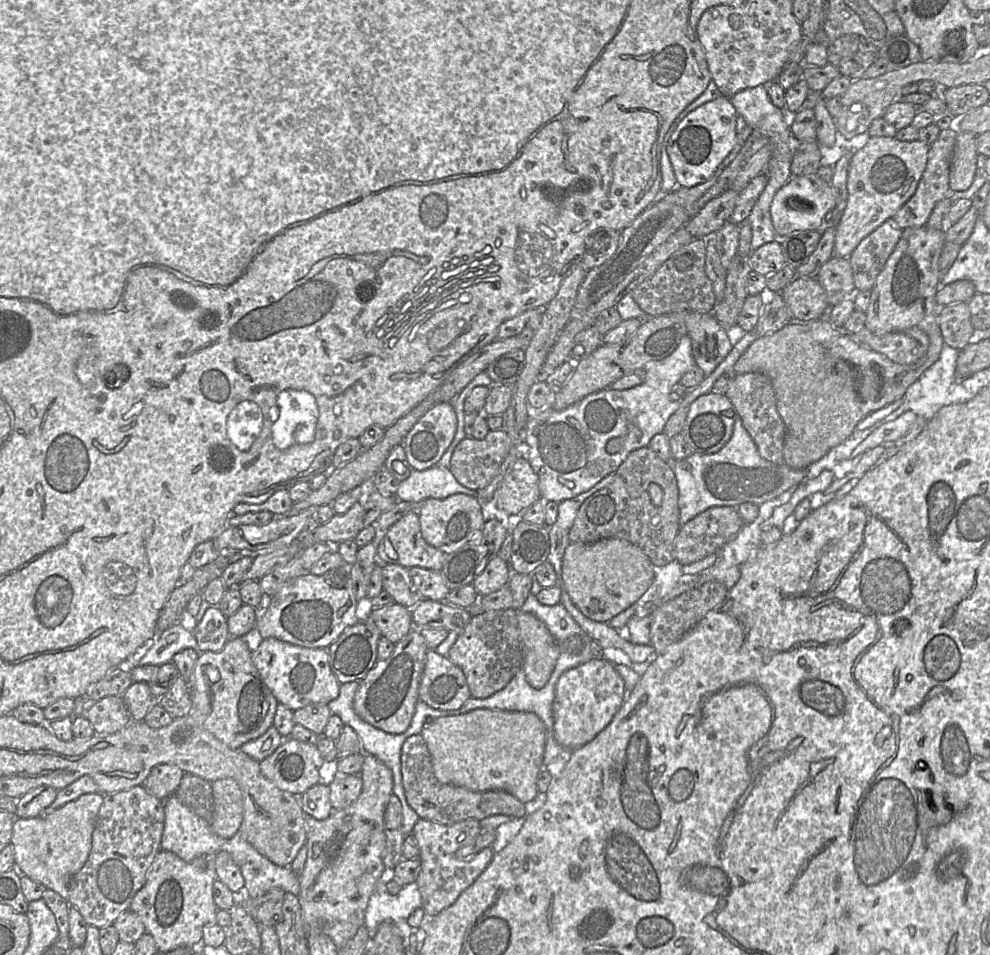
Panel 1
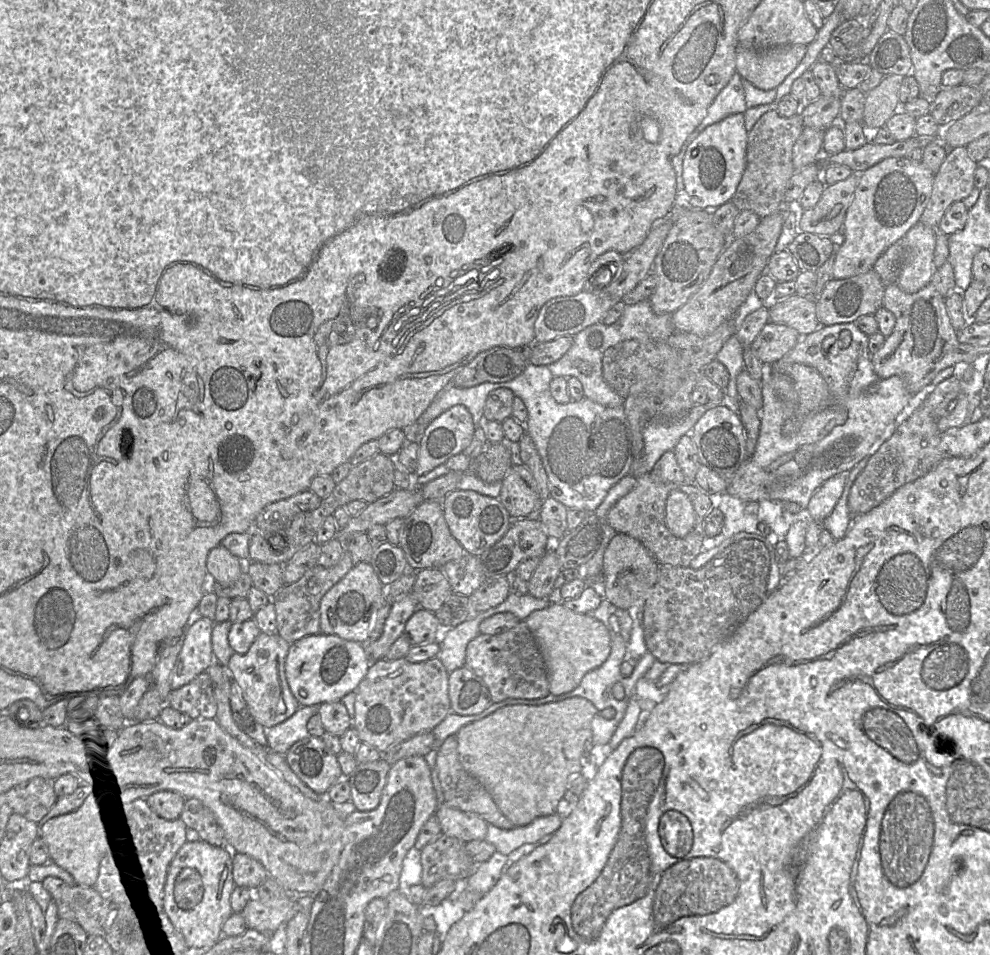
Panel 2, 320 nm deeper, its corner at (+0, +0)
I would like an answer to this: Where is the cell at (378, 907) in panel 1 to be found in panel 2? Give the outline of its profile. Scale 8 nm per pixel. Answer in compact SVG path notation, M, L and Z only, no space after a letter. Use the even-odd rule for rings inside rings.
M467 879L456 882L454 891L440 904L430 909L430 915L436 923L436 930L441 934L447 934L452 925L475 905L473 902L463 904L460 901L461 894L466 890Z

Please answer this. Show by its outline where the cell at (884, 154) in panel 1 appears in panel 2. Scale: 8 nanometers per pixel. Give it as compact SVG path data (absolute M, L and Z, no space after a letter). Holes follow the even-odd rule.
M906 157L883 159L862 172L846 212L843 243L836 248L834 279L846 279L871 271L877 259L920 222L931 196L933 176L922 162Z

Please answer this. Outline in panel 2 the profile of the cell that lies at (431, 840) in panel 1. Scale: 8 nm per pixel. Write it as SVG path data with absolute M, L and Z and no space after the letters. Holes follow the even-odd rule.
M440 804L437 816L442 834L456 837L464 842L484 840L488 823L476 814Z

